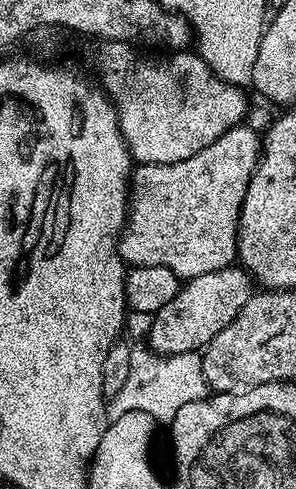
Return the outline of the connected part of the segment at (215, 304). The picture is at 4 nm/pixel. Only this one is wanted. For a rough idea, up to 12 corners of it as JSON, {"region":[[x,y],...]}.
{"region":[[229,266],[181,283],[151,317],[161,356],[203,349],[252,295]]}

